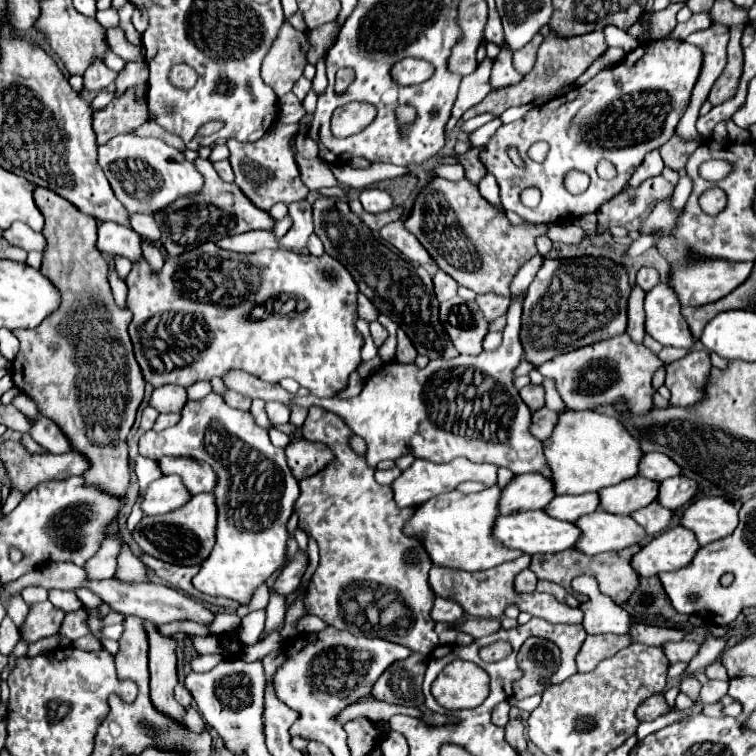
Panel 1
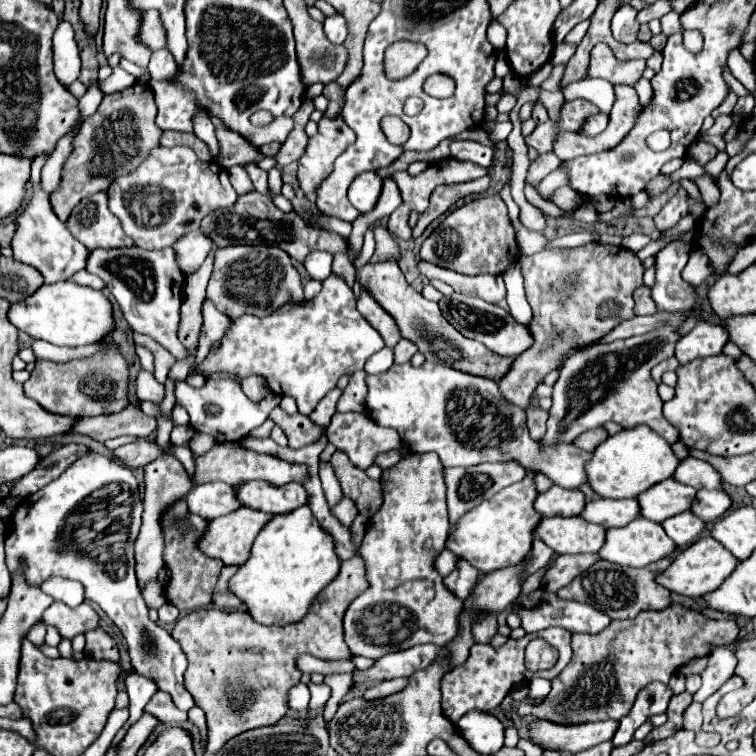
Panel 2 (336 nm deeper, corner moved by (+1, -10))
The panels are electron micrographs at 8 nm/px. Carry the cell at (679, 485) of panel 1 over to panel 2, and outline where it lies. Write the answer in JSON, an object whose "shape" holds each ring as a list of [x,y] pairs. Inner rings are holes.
{"shape":[[[698,490],[690,512],[702,518],[704,522],[712,522],[720,518],[730,508],[730,496],[724,490]]]}

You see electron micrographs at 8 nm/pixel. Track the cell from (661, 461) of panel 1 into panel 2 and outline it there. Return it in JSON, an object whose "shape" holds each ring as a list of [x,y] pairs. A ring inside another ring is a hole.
{"shape":[[[686,456],[684,460],[680,460],[680,464],[674,470],[674,480],[688,484],[696,490],[702,490],[702,488],[714,490],[714,488],[720,488],[722,484],[718,472],[708,462],[692,456]]]}

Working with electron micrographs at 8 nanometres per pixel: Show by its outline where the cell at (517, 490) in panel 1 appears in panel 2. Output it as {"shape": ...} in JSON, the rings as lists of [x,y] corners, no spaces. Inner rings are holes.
{"shape":[[[552,486],[548,492],[538,494],[534,508],[542,516],[578,516],[584,508],[584,494],[580,490]]]}

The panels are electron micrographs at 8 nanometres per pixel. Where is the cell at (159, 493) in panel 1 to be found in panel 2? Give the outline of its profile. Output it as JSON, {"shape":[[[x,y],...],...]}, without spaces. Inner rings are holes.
{"shape":[[[222,482],[194,486],[184,500],[188,504],[188,512],[198,514],[204,520],[214,520],[240,506],[234,496],[234,488]]]}

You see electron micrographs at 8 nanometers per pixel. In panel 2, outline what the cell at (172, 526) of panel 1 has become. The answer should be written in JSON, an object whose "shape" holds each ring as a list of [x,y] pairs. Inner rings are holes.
{"shape":[[[240,506],[226,516],[210,520],[196,546],[208,558],[218,558],[226,566],[238,566],[246,562],[254,536],[270,518],[272,514]]]}

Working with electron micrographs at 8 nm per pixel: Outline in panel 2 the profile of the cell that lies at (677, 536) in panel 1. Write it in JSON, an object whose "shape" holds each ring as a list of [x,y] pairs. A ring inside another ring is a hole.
{"shape":[[[706,536],[706,538],[696,540],[692,546],[684,548],[672,560],[672,564],[656,576],[656,582],[660,586],[668,588],[670,592],[676,592],[676,594],[682,594],[682,596],[688,596],[688,598],[700,598],[704,594],[716,590],[726,580],[726,576],[730,576],[730,572],[734,570],[736,564],[738,564],[738,560],[728,550],[720,548],[720,544],[714,538]]]}

